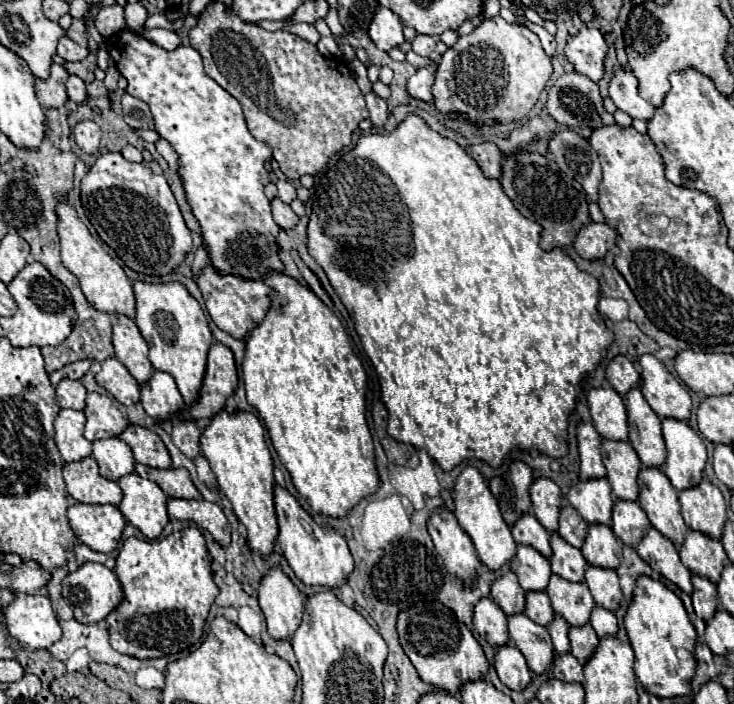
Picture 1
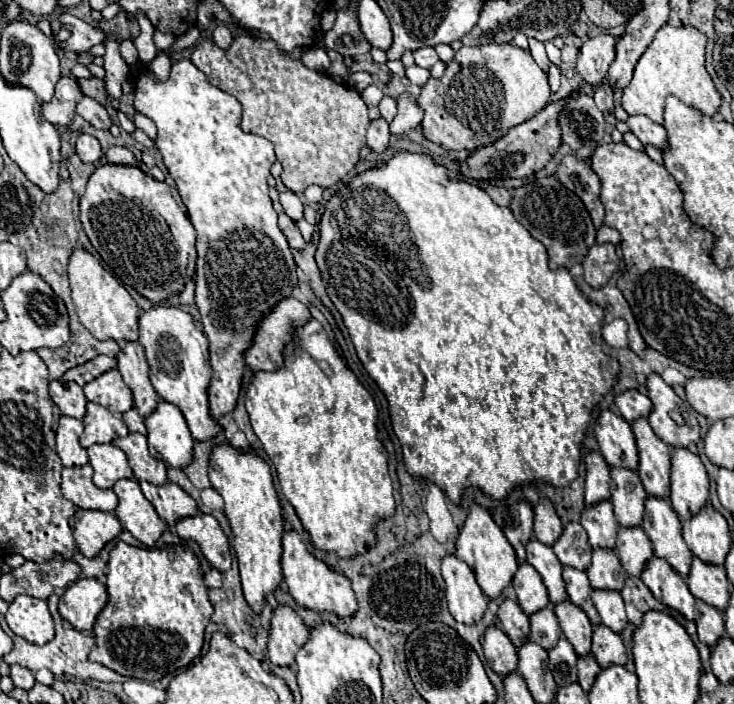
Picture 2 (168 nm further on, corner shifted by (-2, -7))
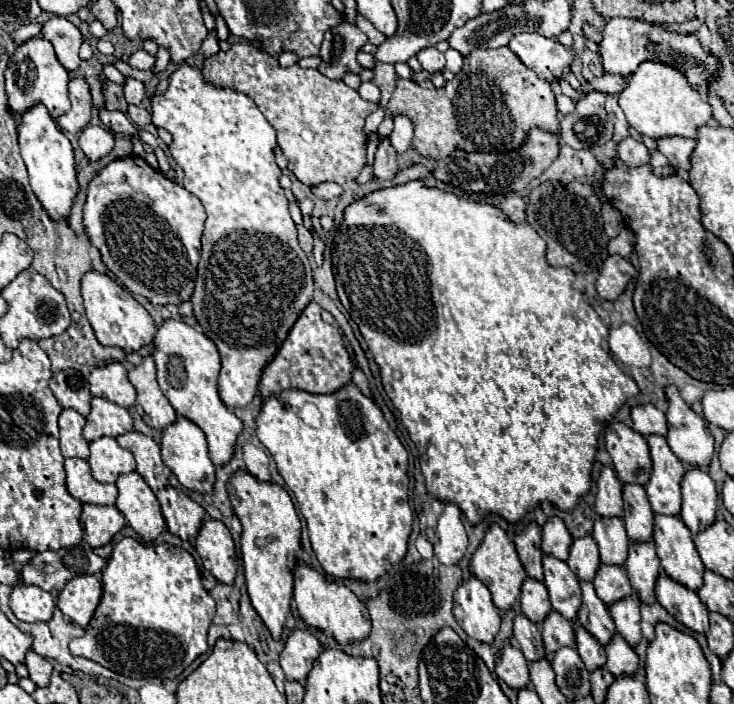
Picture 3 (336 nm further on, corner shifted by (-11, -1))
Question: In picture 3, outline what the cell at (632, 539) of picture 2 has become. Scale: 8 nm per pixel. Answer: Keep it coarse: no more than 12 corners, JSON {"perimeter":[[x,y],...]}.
{"perimeter":[[653,541],[631,543],[625,569],[645,603],[661,571]]}

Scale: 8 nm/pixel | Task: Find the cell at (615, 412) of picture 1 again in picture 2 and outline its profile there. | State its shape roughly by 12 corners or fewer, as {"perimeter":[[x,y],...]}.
{"perimeter":[[602,411],[594,427],[610,467],[638,469],[630,423]]}

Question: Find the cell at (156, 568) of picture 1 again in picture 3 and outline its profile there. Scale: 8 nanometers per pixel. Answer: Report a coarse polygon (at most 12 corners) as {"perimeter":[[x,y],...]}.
{"perimeter":[[123,537],[71,655],[175,679],[215,599],[187,549]]}

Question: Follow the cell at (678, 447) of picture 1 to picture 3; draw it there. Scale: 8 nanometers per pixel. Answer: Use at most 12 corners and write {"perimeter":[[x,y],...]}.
{"perimeter":[[703,467],[681,481],[681,519],[691,533],[715,521],[717,489]]}

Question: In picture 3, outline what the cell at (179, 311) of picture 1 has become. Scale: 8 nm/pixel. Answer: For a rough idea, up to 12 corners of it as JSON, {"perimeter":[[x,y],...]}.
{"perimeter":[[181,319],[153,339],[157,381],[197,423],[215,465],[241,419],[217,393],[219,351]]}

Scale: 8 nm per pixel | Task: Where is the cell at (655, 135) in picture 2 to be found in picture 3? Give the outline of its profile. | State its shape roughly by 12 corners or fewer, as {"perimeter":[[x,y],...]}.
{"perimeter":[[661,137],[657,149],[669,163],[689,169],[695,141]]}

